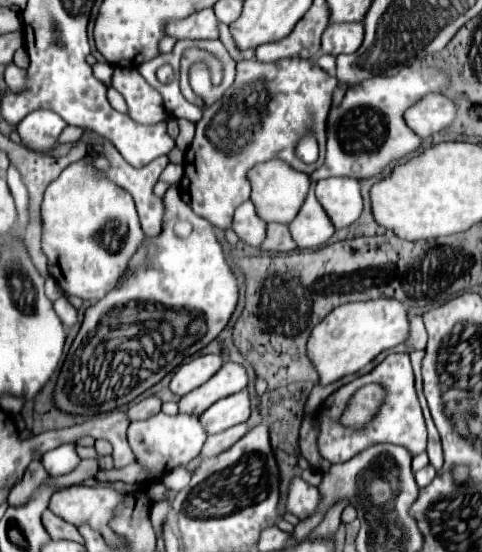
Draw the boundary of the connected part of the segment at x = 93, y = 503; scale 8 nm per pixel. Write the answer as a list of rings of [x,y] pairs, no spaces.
[[[79,485],[53,493],[49,509],[73,525],[89,523],[93,529],[107,533],[111,513],[121,503],[121,499],[123,495],[113,487]]]

